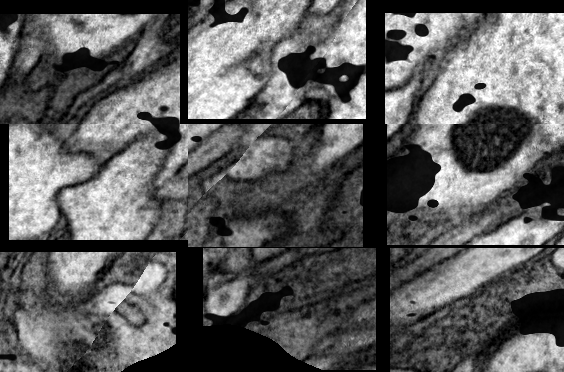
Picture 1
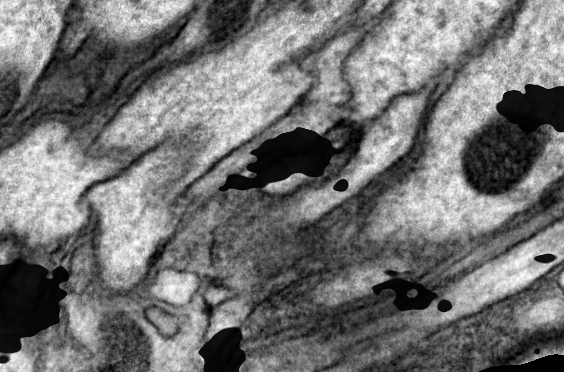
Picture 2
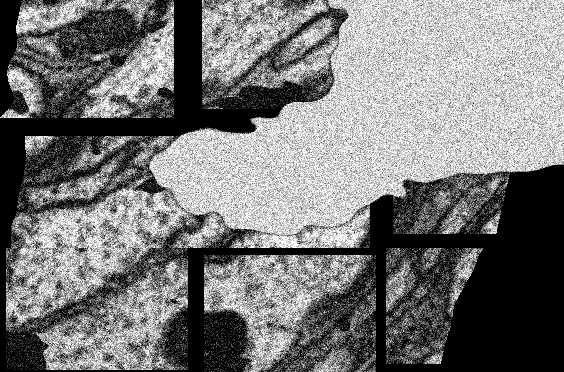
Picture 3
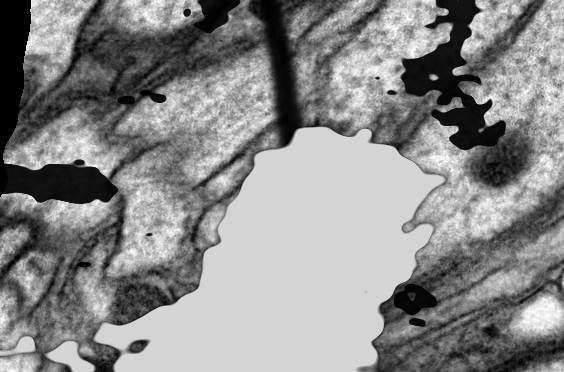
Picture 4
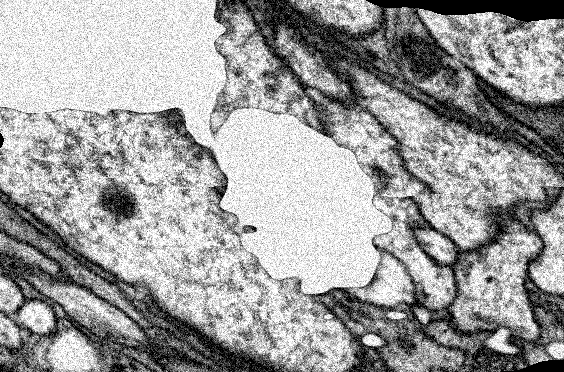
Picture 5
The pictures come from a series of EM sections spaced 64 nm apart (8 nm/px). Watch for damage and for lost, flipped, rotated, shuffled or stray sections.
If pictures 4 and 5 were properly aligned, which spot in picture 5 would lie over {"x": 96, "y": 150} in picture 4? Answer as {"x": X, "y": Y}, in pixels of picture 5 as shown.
{"x": 556, "y": 209}

